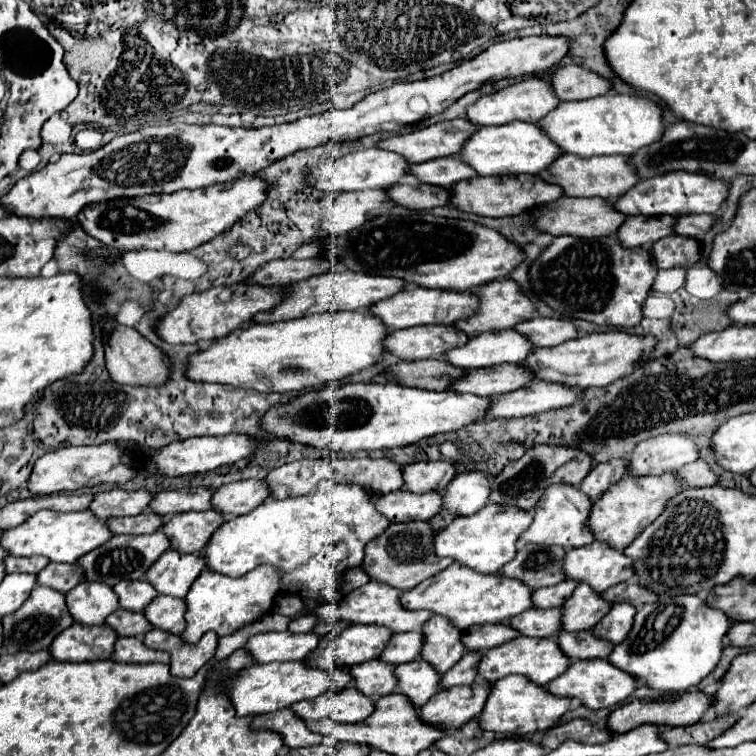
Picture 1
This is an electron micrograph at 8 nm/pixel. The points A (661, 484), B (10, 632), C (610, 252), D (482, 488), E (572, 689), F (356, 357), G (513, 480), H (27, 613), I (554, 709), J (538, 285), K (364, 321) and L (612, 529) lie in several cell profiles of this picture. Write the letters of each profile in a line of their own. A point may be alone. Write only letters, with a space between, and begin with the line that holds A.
A L
B H
C J
D
E
F K
G
I

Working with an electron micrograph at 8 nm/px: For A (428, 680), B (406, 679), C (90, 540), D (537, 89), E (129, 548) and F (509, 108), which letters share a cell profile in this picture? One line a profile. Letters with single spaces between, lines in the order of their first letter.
A B
C
D F
E

